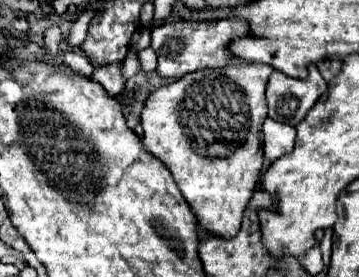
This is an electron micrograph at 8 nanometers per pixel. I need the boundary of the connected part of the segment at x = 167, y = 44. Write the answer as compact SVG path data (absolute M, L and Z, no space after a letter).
M237 17L217 19L217 21L203 21L203 23L189 23L189 21L177 21L177 23L163 23L151 29L151 43L153 51L157 53L157 73L161 77L179 79L185 73L203 69L203 67L223 67L231 55L225 51L227 43L233 37L247 35L247 23Z

